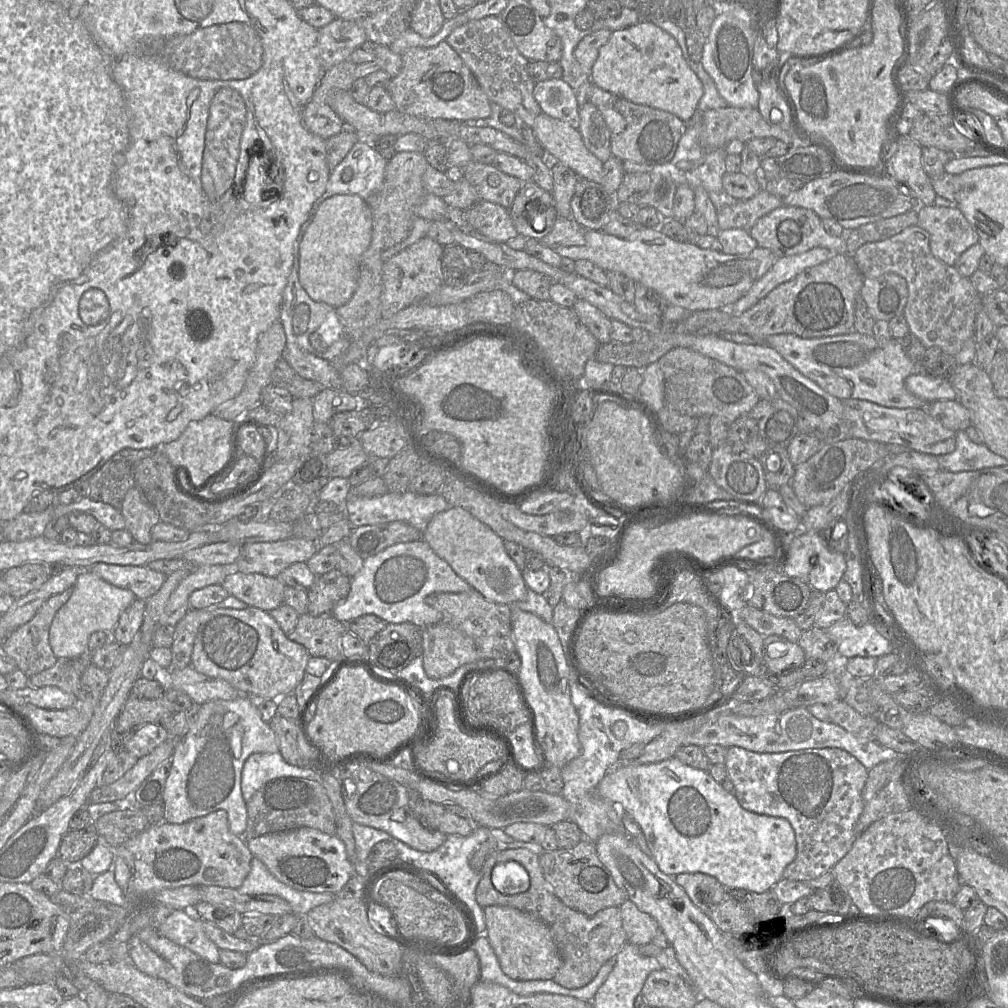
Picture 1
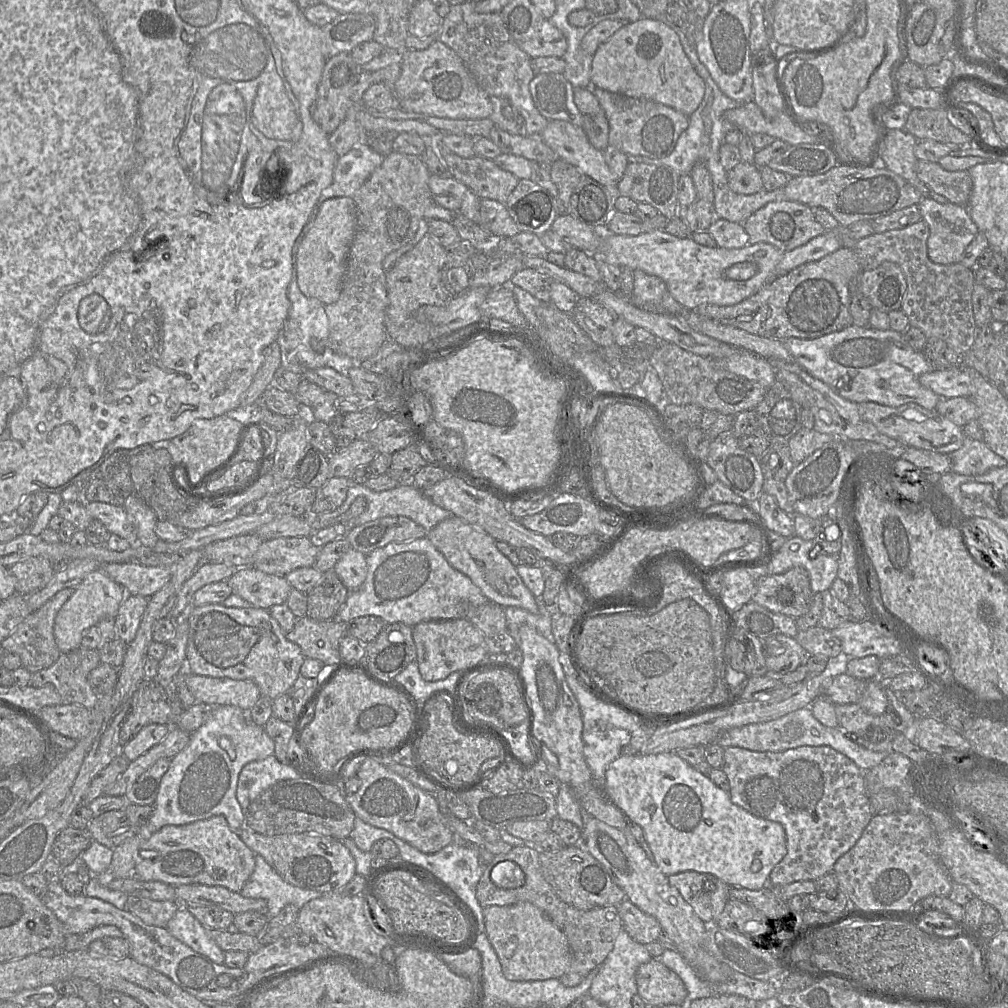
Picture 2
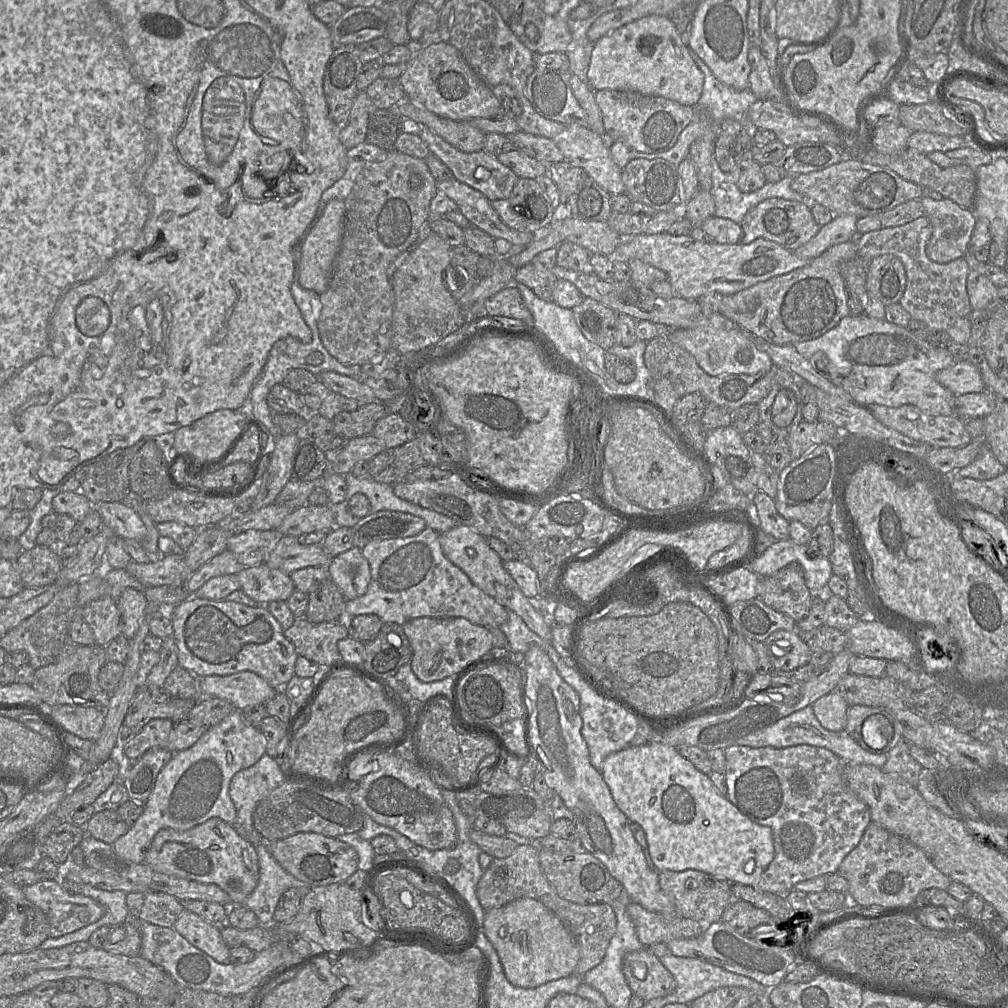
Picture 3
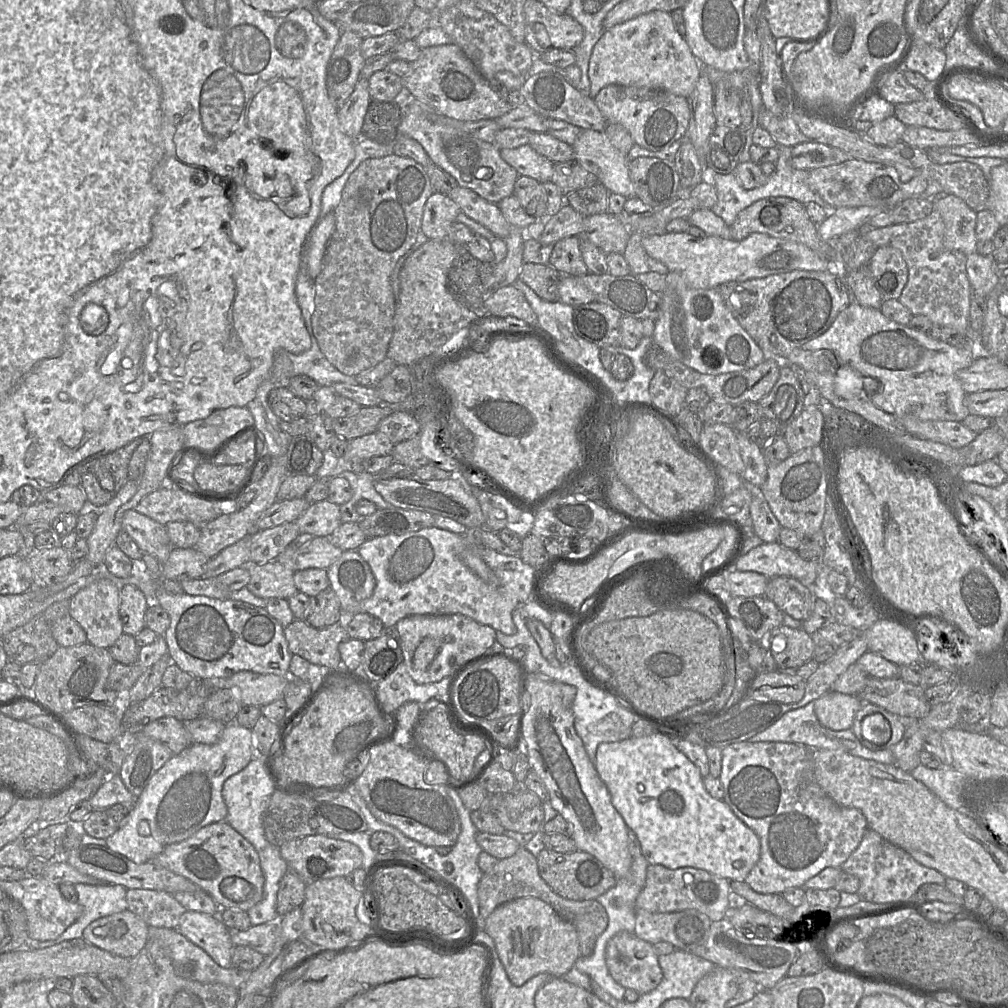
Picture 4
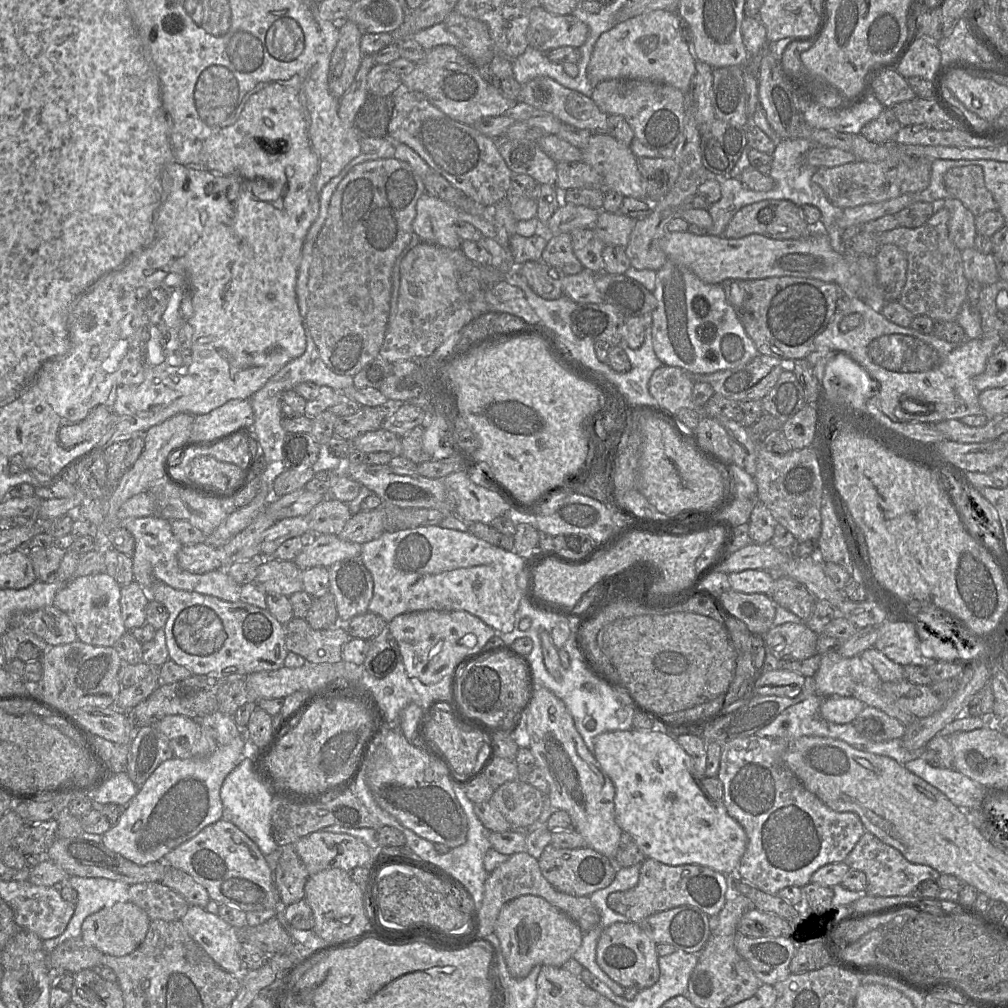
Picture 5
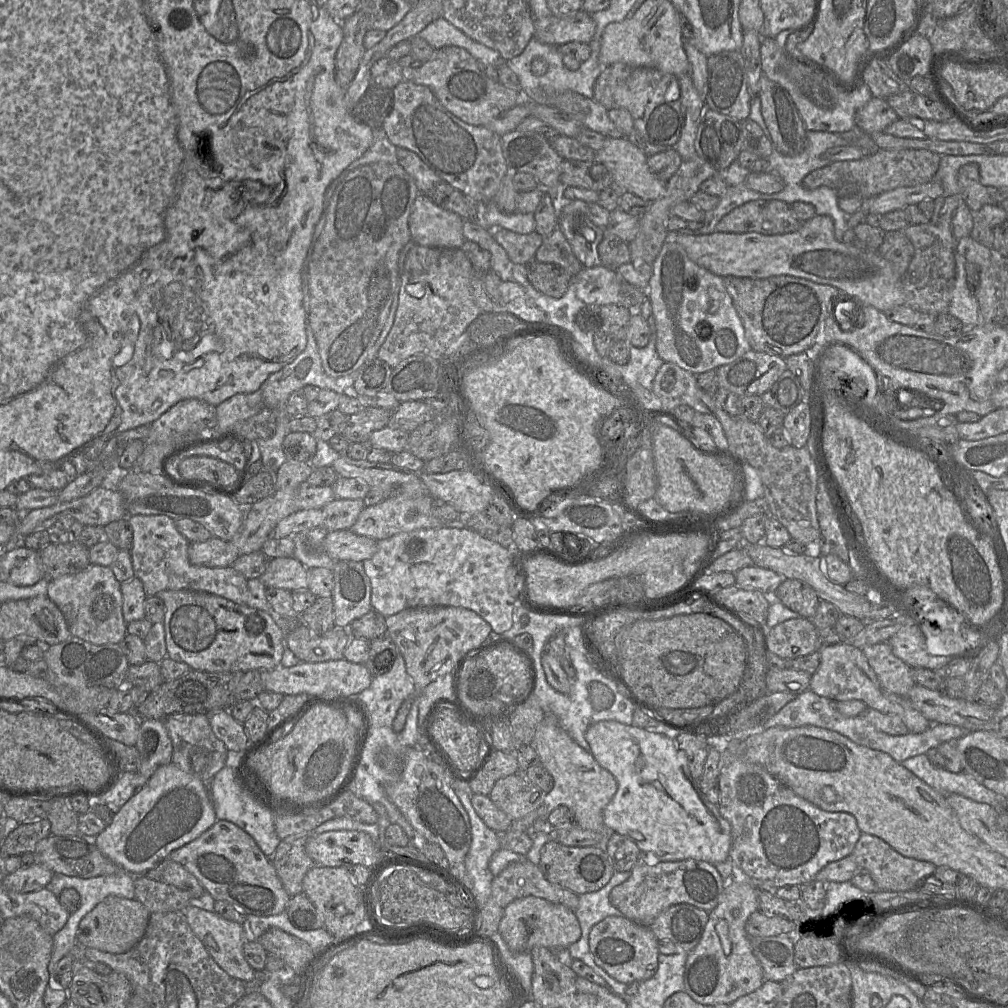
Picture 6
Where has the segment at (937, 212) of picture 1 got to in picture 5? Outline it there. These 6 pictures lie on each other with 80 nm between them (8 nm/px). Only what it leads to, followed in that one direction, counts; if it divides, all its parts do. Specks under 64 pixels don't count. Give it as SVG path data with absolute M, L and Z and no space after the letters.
M952 196L943 201L943 206L950 213L948 221L950 240L961 251L967 248L973 248L977 235L975 225L976 217L974 214L959 199Z

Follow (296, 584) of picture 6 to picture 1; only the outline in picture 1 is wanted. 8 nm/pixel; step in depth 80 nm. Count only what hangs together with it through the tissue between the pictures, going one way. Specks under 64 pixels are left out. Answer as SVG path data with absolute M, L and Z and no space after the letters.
M229 569L221 585L230 596L234 596L249 607L266 612L271 612L284 603L285 585L276 577L258 573L246 574Z

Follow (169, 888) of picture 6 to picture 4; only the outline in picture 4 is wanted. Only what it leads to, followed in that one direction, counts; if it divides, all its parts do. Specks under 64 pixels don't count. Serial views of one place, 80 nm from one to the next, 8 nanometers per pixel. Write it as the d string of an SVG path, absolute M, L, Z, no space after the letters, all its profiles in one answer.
M128 889L126 900L130 911L154 927L177 929L181 916L187 911L173 895L160 890Z

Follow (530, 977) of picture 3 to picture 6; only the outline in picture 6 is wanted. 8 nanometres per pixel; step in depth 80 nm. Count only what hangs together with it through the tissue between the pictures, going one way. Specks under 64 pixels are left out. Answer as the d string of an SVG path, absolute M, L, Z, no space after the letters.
M535 896L519 898L508 904L498 932L514 953L530 952L534 947L567 949L581 937L580 924L572 909Z

